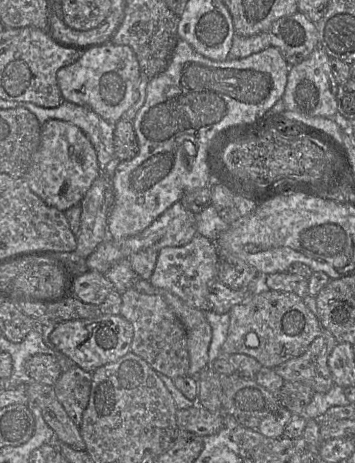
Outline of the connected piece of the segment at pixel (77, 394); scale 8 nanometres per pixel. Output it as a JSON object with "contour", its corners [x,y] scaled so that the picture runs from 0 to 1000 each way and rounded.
{"contour":[[[203,788],[172,808],[149,834],[163,866],[223,924],[251,868],[256,823],[259,806]]]}

